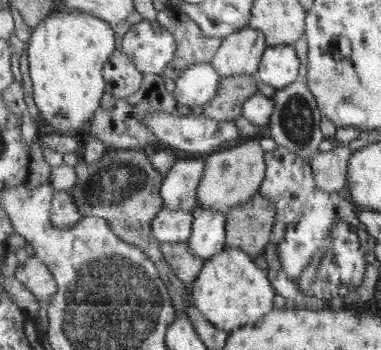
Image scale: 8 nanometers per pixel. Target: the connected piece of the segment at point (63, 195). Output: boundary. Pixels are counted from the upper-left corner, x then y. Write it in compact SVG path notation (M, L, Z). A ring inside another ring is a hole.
M58 190L47 206L48 221L52 222L58 230L70 230L74 228L84 217L80 207L76 207L74 197L69 190Z

